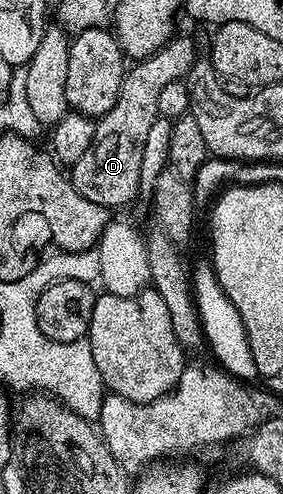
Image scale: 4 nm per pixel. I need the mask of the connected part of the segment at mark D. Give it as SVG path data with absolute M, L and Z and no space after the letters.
M174 35L154 53L135 60L127 68L120 83L120 95L112 107L96 121L96 135L88 151L72 166L72 180L76 191L92 203L107 207L126 205L134 196L139 196L142 180L140 167L144 159L144 143L148 131L159 124L158 104L164 86L180 81L189 73L200 53L190 37Z

